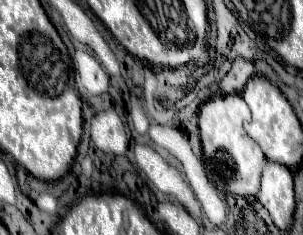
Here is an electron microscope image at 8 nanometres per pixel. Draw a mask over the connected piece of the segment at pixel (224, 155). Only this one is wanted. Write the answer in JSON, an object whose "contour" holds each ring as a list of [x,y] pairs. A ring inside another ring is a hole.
{"contour":[[[215,95],[205,101],[197,113],[201,143],[203,143],[203,161],[207,173],[213,179],[215,187],[221,193],[231,193],[239,197],[255,197],[259,191],[259,177],[265,165],[265,153],[261,147],[245,133],[243,123],[249,119],[249,107],[241,95]]]}

